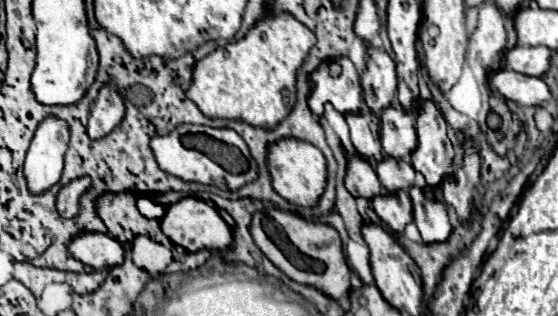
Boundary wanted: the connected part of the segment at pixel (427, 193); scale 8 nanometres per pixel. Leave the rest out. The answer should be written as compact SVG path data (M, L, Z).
M412 188L410 198L414 202L414 222L422 234L424 244L436 244L448 240L452 226L448 220L446 206L442 202L432 202L430 196L434 194L432 188L420 190Z

